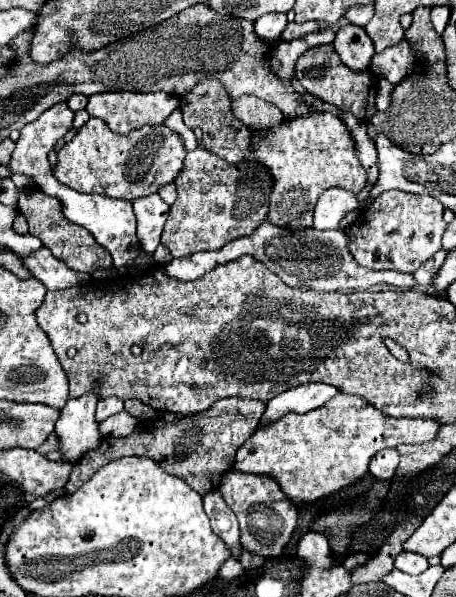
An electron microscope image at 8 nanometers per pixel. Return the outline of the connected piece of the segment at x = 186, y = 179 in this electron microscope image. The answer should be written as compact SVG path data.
M197 146L193 152L187 154L185 164L175 178L175 186L177 186L177 200L171 206L165 230L161 235L161 243L169 248L173 258L189 256L201 250L219 250L227 242L251 234L261 222L267 220L269 194L271 194L273 182L271 182L267 168L263 168L261 164L253 160L227 164L219 156Z

